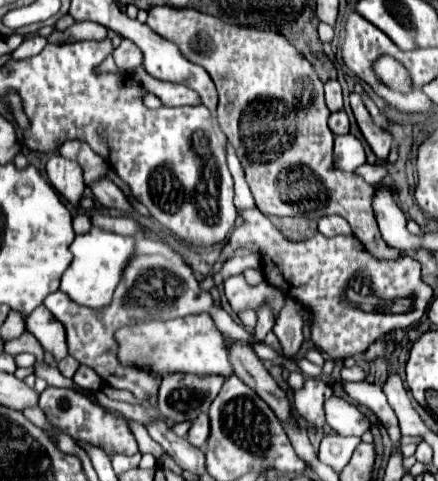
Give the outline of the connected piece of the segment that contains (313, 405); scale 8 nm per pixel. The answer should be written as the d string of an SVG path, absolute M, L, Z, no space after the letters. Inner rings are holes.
M307 378L305 386L295 392L295 412L303 416L309 426L321 430L325 424L325 412L323 412L323 402L333 394L331 386L325 384L319 378Z

